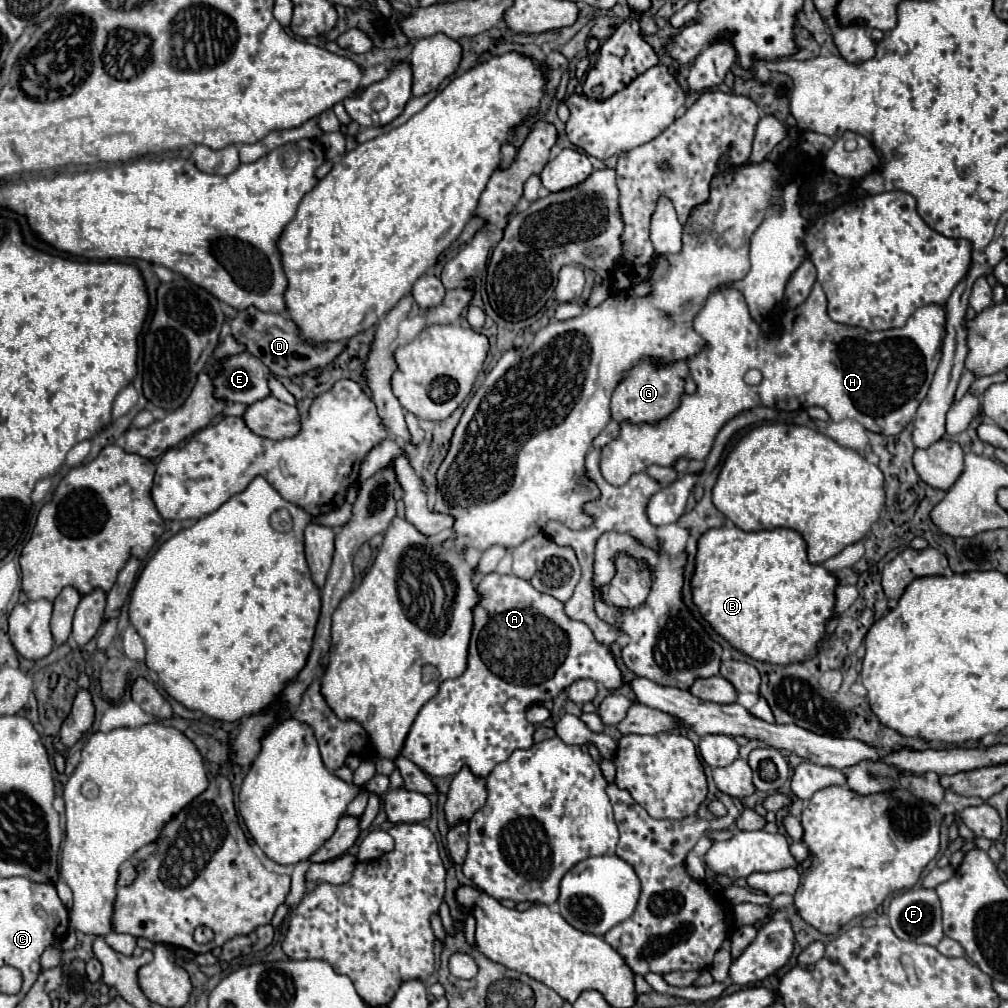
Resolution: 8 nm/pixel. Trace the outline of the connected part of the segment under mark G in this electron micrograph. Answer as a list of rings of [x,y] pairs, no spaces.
[[[643,360],[625,372],[621,384],[615,388],[611,398],[611,414],[623,424],[657,424],[667,418],[681,402],[685,378],[689,374],[689,366],[685,362],[673,362],[667,366],[655,366],[651,360]]]

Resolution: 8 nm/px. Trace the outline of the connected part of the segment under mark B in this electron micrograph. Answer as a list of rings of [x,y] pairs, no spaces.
[[[711,528],[697,542],[695,572],[691,578],[693,604],[711,628],[733,648],[753,660],[771,664],[793,664],[815,656],[825,624],[833,616],[837,578],[819,564],[807,560],[807,544],[799,532],[789,528],[743,532],[739,528]]]

